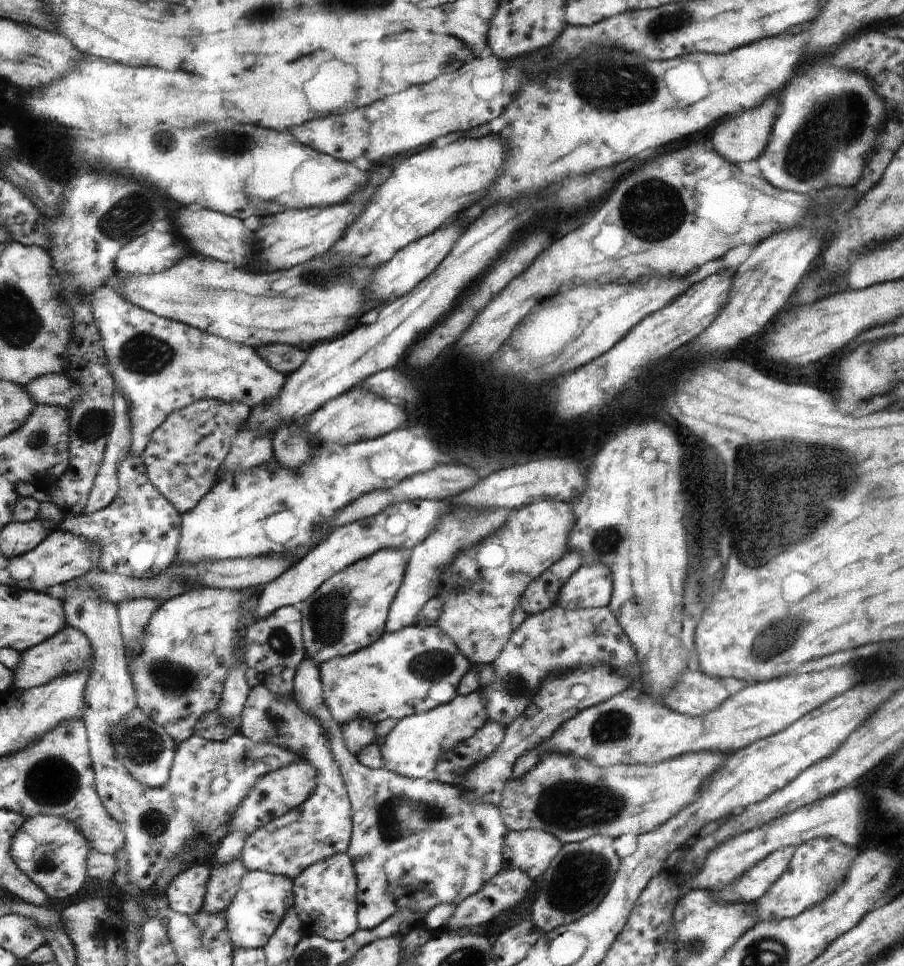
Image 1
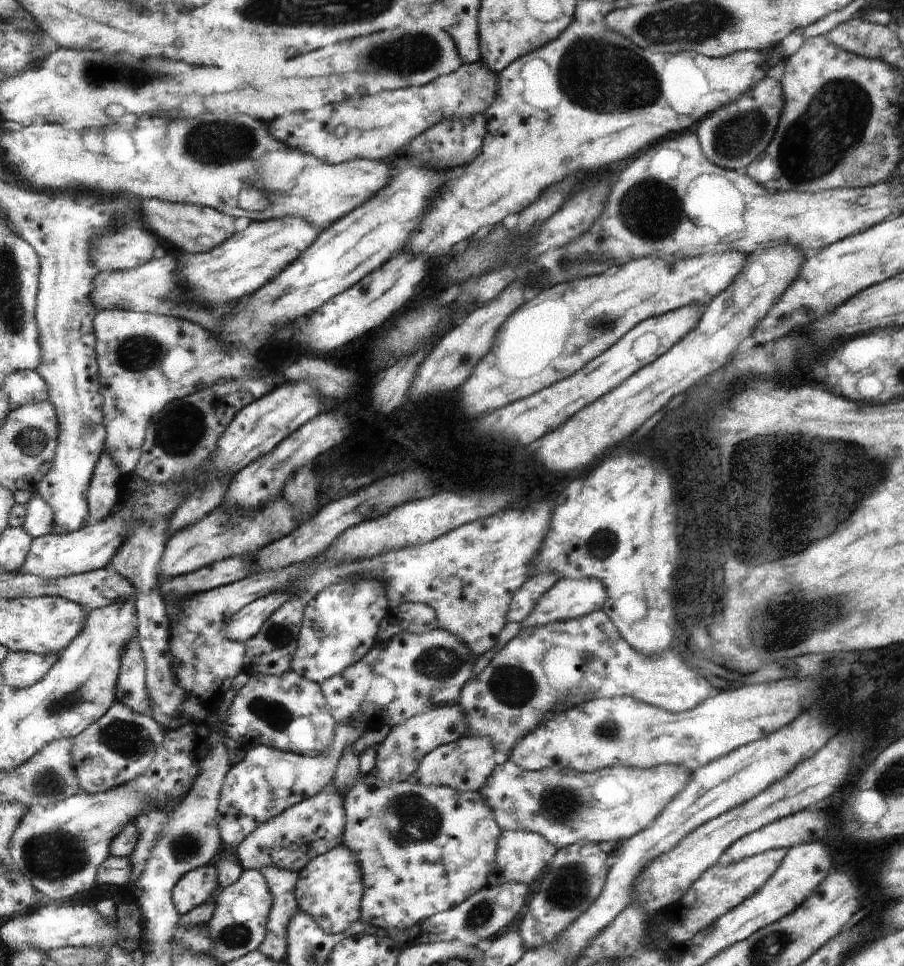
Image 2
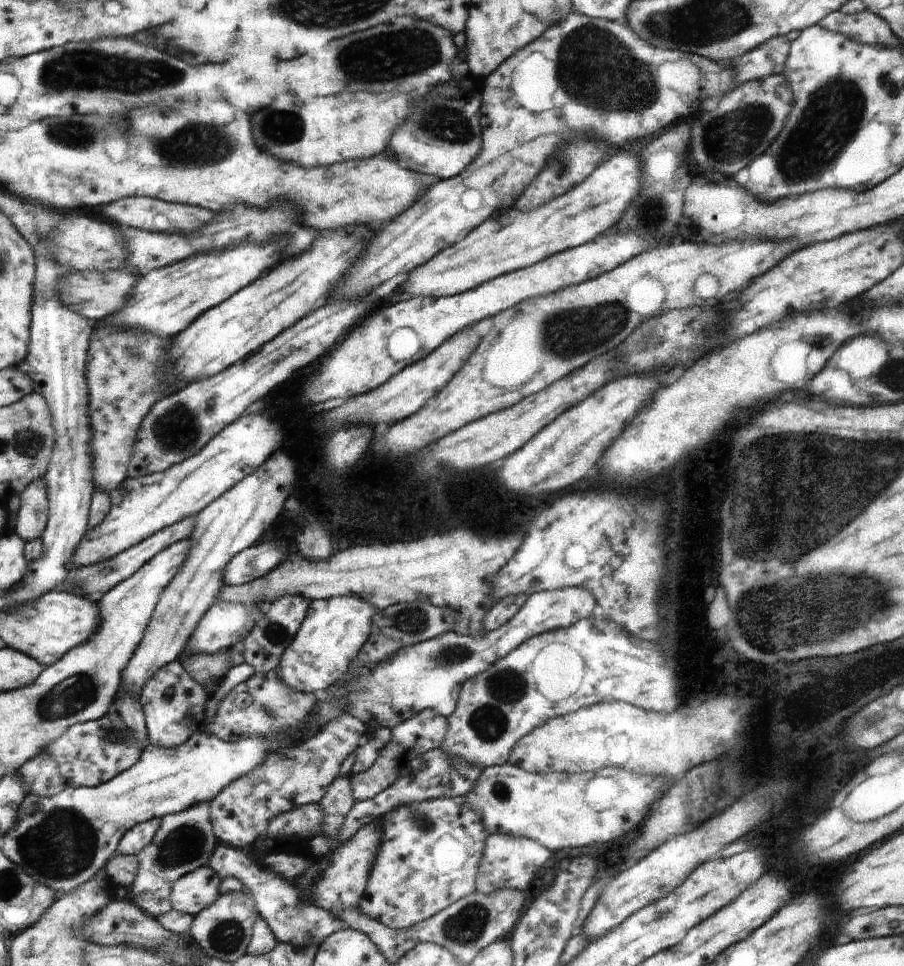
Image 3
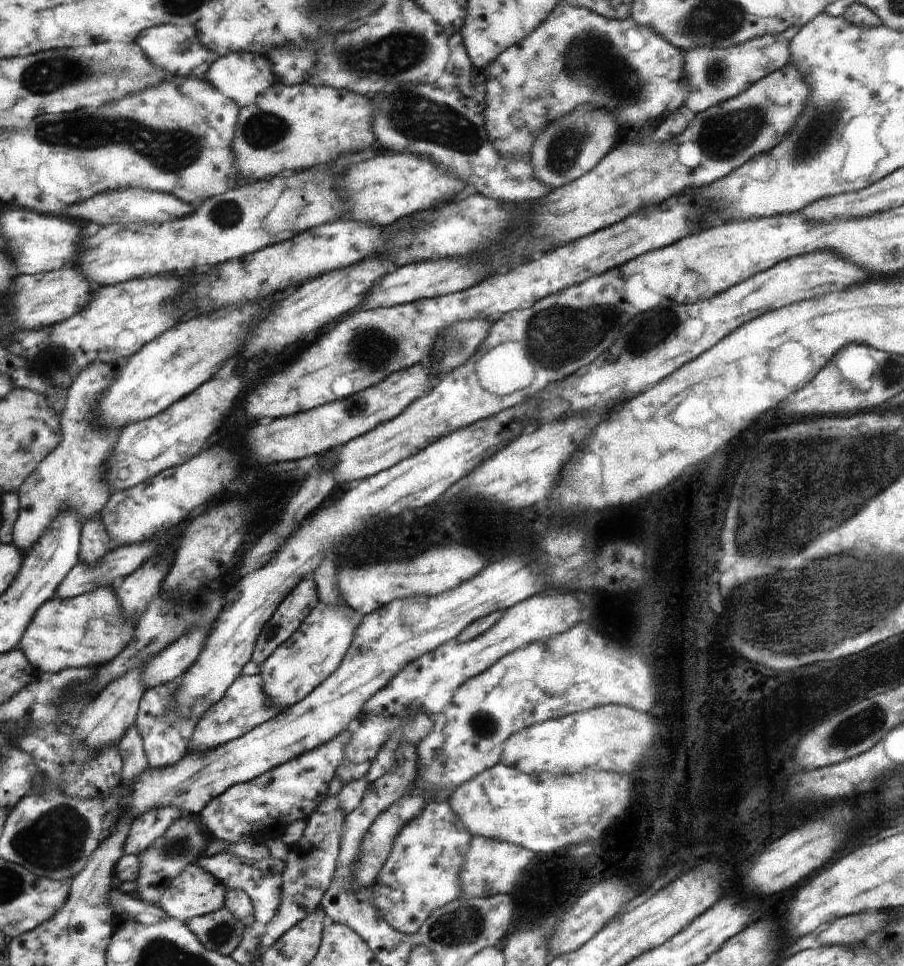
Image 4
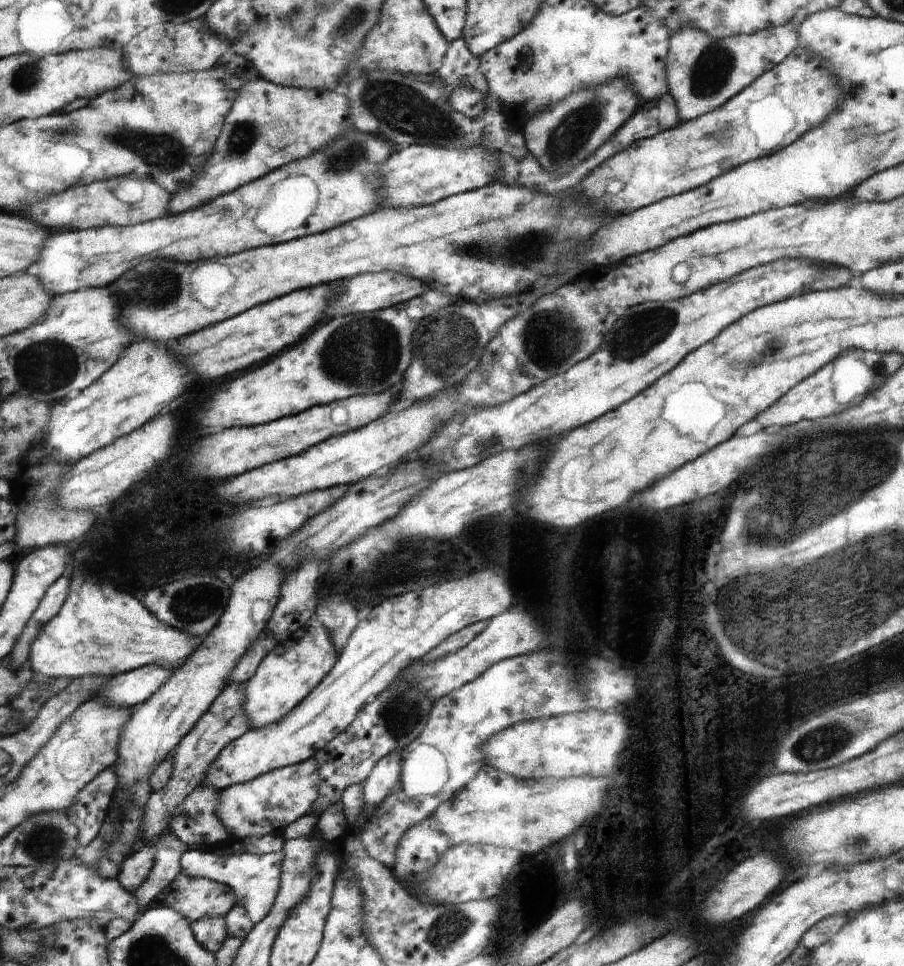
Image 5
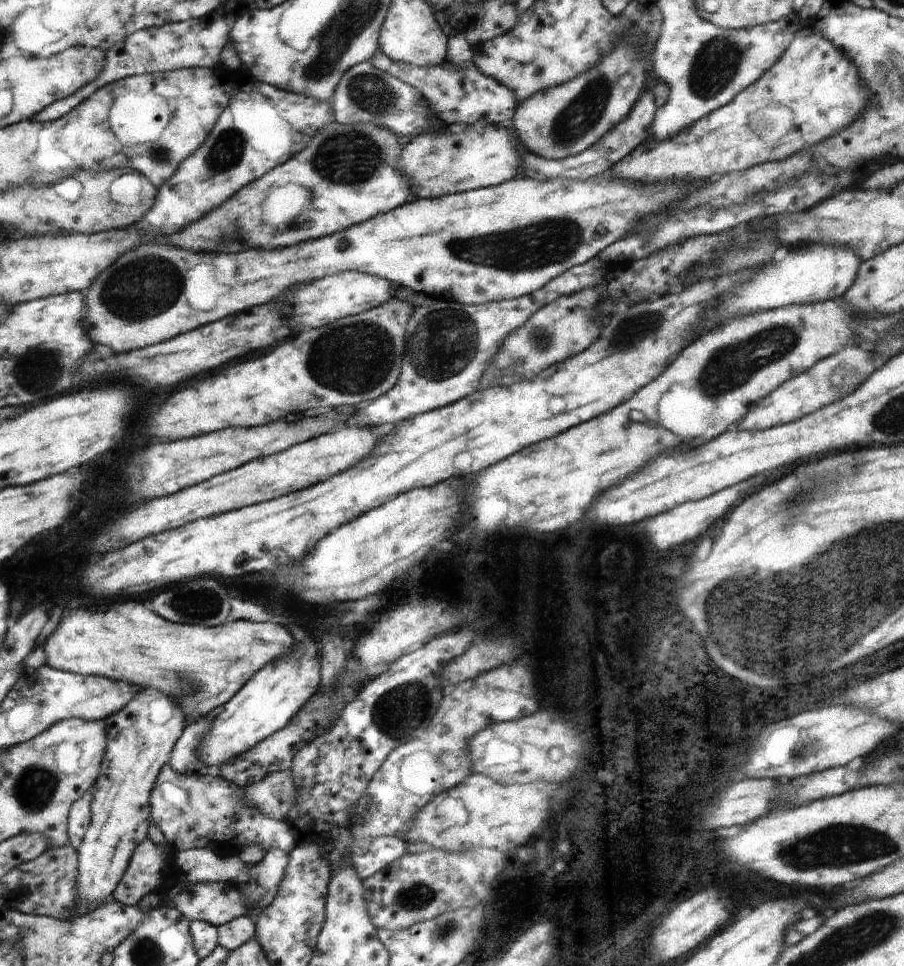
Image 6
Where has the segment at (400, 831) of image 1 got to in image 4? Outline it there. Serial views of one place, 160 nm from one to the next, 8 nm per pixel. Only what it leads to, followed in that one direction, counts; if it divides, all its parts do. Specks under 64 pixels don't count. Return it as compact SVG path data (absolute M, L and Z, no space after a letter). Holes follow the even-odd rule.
M432 800L419 816L407 822L398 834L394 848L371 888L371 905L397 931L409 935L418 933L432 912L464 896L460 871L463 869L465 858L471 848L472 839L471 831L460 820L459 815L452 810L448 800Z

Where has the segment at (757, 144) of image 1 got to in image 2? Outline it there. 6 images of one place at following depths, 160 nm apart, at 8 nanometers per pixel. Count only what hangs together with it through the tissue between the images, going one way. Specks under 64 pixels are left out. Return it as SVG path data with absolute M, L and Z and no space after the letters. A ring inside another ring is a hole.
M767 76L739 99L720 107L700 122L698 136L703 153L711 163L723 169L744 170L758 157L764 155L779 126L784 105L783 86Z

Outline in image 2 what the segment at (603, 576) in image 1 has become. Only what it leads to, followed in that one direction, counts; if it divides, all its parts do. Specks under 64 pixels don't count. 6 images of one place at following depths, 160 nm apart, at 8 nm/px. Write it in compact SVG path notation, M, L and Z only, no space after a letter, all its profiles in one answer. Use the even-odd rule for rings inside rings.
M580 577L579 579L558 579L558 582L547 590L536 603L531 615L521 624L521 631L534 629L535 626L547 625L551 622L567 621L603 608L607 602L607 589L597 578Z

